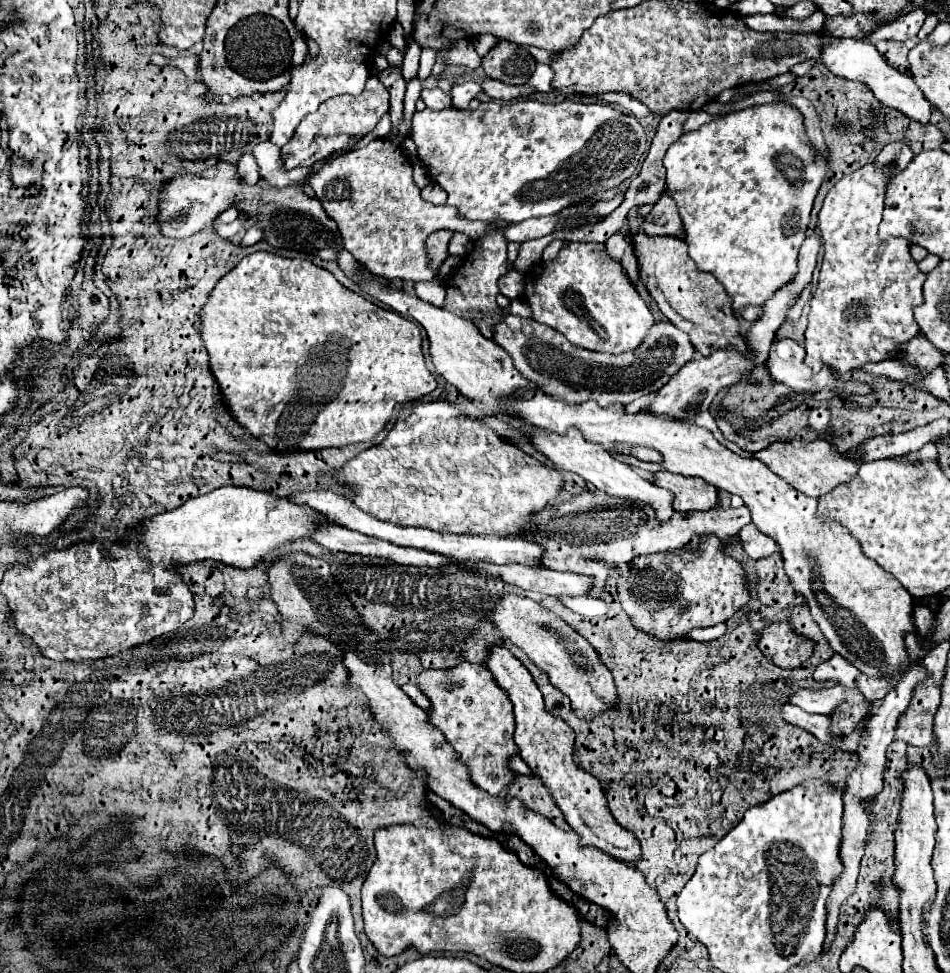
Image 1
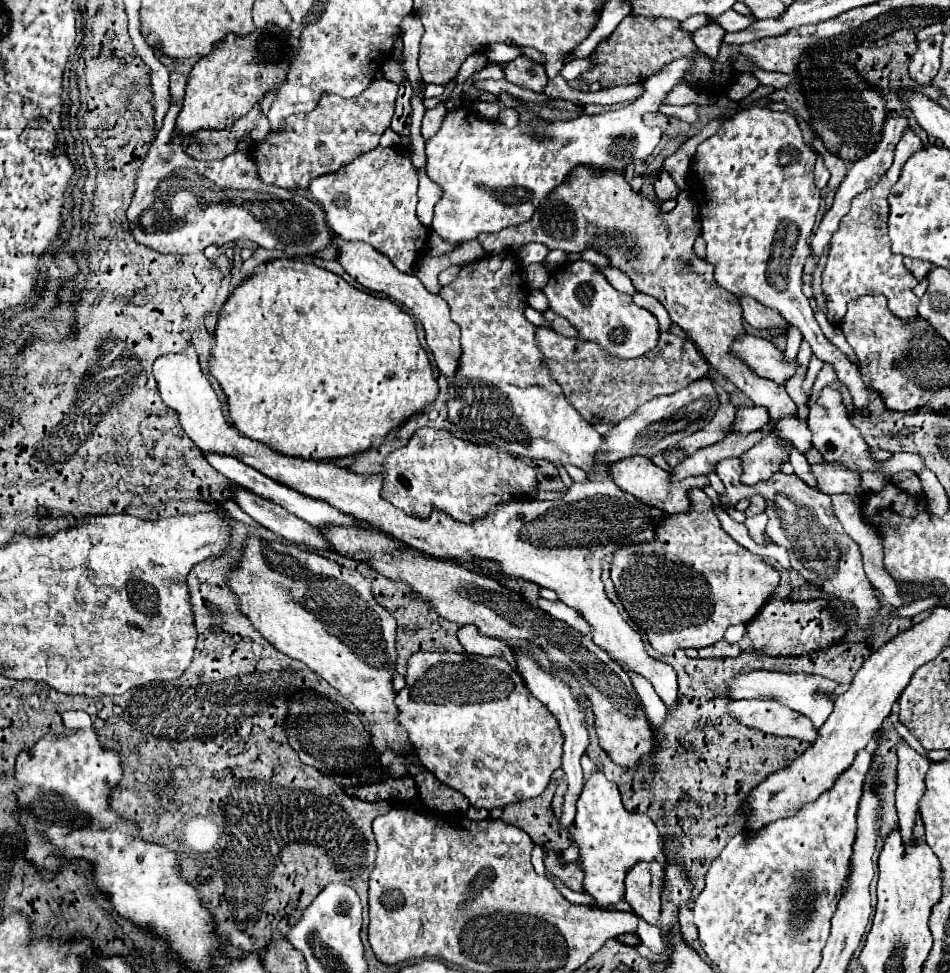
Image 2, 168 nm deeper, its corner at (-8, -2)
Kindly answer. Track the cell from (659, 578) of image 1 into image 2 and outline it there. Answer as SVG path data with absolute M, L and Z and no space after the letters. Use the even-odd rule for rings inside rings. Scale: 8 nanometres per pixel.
M701 489L691 491L691 501L693 509L689 513L669 515L659 523L657 537L653 541L629 545L613 553L611 579L615 583L615 591L631 621L647 635L647 641L659 653L671 653L687 647L699 649L721 641L729 625L749 623L779 585L777 569L765 565L759 555L753 555L723 531L711 499Z

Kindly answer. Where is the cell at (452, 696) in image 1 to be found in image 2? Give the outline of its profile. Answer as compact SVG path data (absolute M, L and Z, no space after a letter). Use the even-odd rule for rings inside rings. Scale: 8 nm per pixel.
M415 653L409 659L405 679L407 687L397 693L401 725L405 725L411 743L419 751L421 763L441 783L463 793L471 805L491 811L515 801L537 797L547 787L551 773L561 767L563 737L557 729L555 717L529 693L521 675L509 669L505 661L469 653ZM483 693L511 693L511 699L501 697L481 701Z

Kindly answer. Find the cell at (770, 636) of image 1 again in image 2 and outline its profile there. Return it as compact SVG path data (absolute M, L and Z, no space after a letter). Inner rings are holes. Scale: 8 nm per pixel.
M769 599L763 609L747 623L747 633L753 641L755 651L763 655L789 655L799 657L813 651L821 651L825 647L831 647L841 641L845 635L847 625L841 625L831 615L829 603L825 599L815 601L785 601L785 599Z

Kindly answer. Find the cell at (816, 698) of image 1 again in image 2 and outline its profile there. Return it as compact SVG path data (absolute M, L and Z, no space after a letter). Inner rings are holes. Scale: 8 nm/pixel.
M753 671L747 675L741 675L739 681L729 683L731 699L759 699L759 701L777 701L781 705L787 705L789 709L799 711L801 715L809 717L815 727L821 727L825 719L829 717L829 711L833 709L833 695L839 683L819 677L819 675L807 675L807 673L771 673L771 671Z

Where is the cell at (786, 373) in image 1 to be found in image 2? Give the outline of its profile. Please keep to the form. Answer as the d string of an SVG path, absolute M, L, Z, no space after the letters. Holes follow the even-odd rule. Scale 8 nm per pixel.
M743 335L735 339L733 353L739 355L757 375L771 379L777 385L789 383L799 369L797 359L785 361L785 351L777 349L771 341L763 337Z

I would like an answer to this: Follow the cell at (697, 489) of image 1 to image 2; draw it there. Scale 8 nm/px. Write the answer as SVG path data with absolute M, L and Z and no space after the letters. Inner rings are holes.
M629 457L629 459L623 459L619 463L613 463L611 465L611 473L613 473L613 479L615 483L639 497L643 503L651 505L651 507L659 507L667 513L689 513L691 511L691 501L689 501L689 491L691 489L703 489L705 485L709 485L709 481L705 477L689 477L689 479L673 479L673 475L661 467L657 467L655 463L651 463L651 459L645 459L645 457Z

